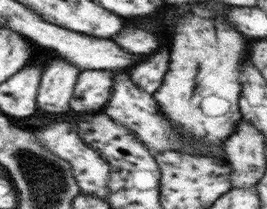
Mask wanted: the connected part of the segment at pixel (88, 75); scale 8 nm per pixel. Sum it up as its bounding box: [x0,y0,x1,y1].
[70,71,113,114]

